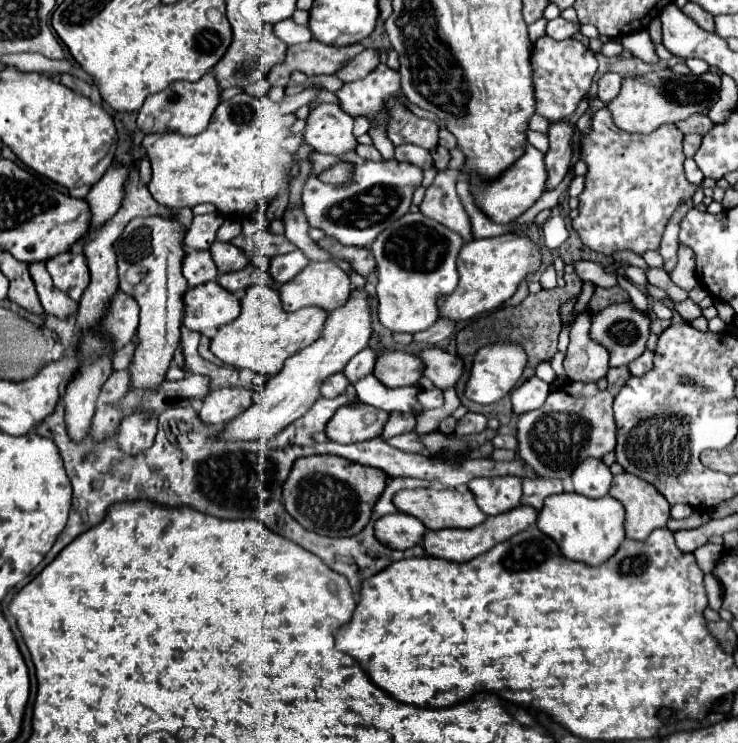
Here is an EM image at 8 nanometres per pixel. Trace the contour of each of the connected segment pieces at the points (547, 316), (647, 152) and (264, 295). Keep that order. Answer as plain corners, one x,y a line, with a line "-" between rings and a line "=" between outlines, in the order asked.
566,274
566,286
564,288
552,288
552,290
540,290
538,294
528,294
518,306
500,308
496,312
490,312
488,316
482,316
478,320
472,320
464,330
458,332
458,354
464,362
470,362
476,350
484,344
492,344
496,340
512,340
522,344
522,348
528,354
526,364
526,378
534,376
534,368
542,360
550,360
558,346
558,332
562,328
560,322
560,306
568,298
580,296
582,280
576,274
=
608,108
596,112
592,132
580,138
588,172
586,188
580,194
578,218
572,220
584,246
606,256
622,250
642,256
646,250
658,250
666,222
678,204
698,188
684,176
683,136
674,124
660,126
648,136
628,134
612,122
=
250,286
242,298
242,312
232,322
218,328
218,334
210,342
210,350
226,364
242,370
250,368
254,373
274,376
282,370
286,358
304,350
316,338
320,338
324,330
328,312
322,308
300,308
296,312
286,312
282,308
278,288
270,286

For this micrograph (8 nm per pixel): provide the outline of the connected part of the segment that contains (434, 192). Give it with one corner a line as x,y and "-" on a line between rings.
442,170
436,174
434,184
426,190
424,202
420,204
420,212
448,226
450,230
458,232
464,238
464,242
472,240
470,218
456,194
456,172
454,170

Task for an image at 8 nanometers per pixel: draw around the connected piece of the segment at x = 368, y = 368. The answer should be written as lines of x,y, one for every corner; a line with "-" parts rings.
364,348
360,354
356,354
348,362
348,366
344,366
342,372
352,384
356,384
360,378
364,378
364,376
374,372
374,360
376,360
376,354
370,348

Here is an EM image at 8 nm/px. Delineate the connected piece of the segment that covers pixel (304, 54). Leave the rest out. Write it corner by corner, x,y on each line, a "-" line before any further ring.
310,40
306,44
288,46
284,62
280,66
274,66
274,70
268,72
270,86
286,86
292,72
304,72
306,76
322,76
322,74
336,74
346,62
350,62
356,54
364,50
362,44
350,44
350,46
328,46
318,40

